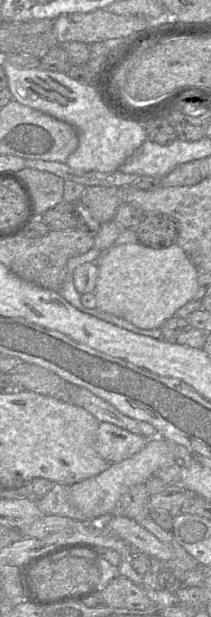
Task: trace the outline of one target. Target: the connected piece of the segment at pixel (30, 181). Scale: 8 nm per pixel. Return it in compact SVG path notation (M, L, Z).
M25 168L18 171L29 187L39 219L48 209L63 201L64 180L47 171Z

